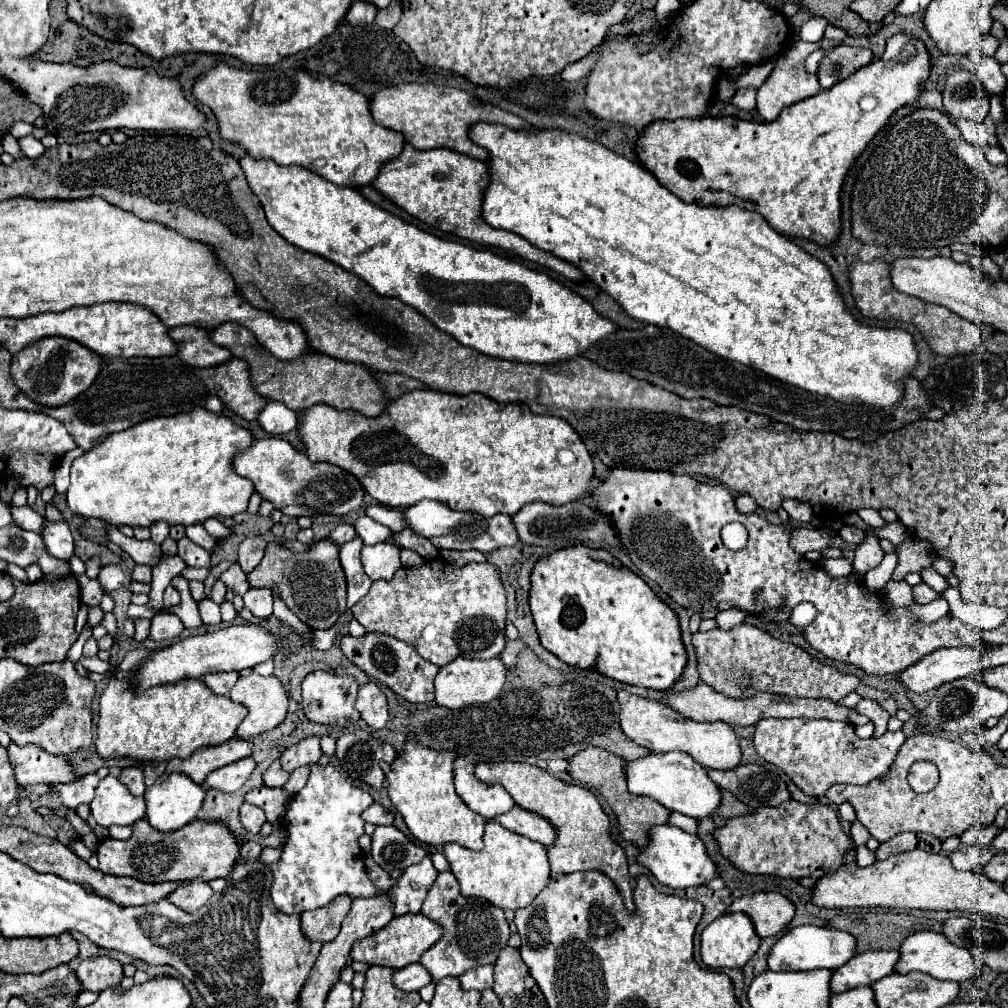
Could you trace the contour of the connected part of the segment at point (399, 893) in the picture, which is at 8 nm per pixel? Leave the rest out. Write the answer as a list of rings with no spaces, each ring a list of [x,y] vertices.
[[[424,858],[420,864],[406,868],[402,878],[398,880],[398,886],[390,890],[394,898],[394,914],[418,914],[426,898],[426,886],[434,882],[436,874],[438,872],[432,866],[430,858]]]

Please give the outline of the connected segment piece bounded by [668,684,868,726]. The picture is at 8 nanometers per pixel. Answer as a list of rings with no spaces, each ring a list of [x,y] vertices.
[[[700,684],[694,690],[670,696],[668,706],[674,708],[676,712],[680,712],[682,716],[698,720],[698,722],[722,720],[726,724],[738,724],[738,726],[750,726],[750,724],[756,724],[762,718],[802,718],[802,720],[826,718],[826,720],[840,720],[840,722],[846,722],[846,724],[852,724],[852,726],[860,726],[860,724],[868,722],[868,718],[858,714],[854,708],[840,706],[840,704],[828,700],[828,698],[792,698],[792,696],[782,696],[782,694],[758,692],[750,698],[736,700],[736,698],[728,698],[728,696],[722,696],[722,694],[714,692],[706,684]]]

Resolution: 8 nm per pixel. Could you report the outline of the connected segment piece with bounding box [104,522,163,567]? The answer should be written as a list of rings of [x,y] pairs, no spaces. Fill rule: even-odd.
[[[104,522],[104,528],[106,528],[106,534],[110,534],[110,542],[120,546],[122,550],[126,550],[136,564],[146,564],[146,566],[154,567],[163,557],[160,546],[154,544],[152,540],[140,542],[136,538],[128,538],[128,536],[124,536],[118,528],[114,528],[108,522]]]

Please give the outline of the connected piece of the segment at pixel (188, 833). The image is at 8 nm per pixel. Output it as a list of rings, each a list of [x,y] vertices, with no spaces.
[[[146,818],[134,822],[132,826],[134,832],[128,840],[98,840],[96,856],[100,872],[130,876],[140,882],[210,882],[214,878],[228,878],[244,844],[244,840],[238,840],[238,836],[218,820],[194,820],[174,832],[160,832],[152,828]]]

